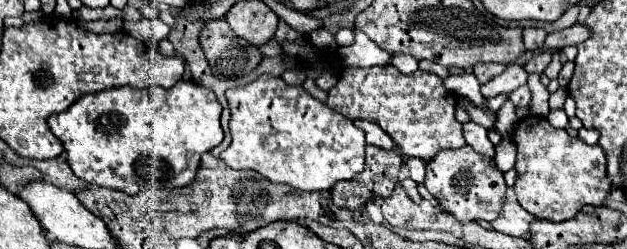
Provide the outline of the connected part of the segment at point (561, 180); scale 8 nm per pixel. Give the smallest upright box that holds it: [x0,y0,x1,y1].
[513,116,611,222]

